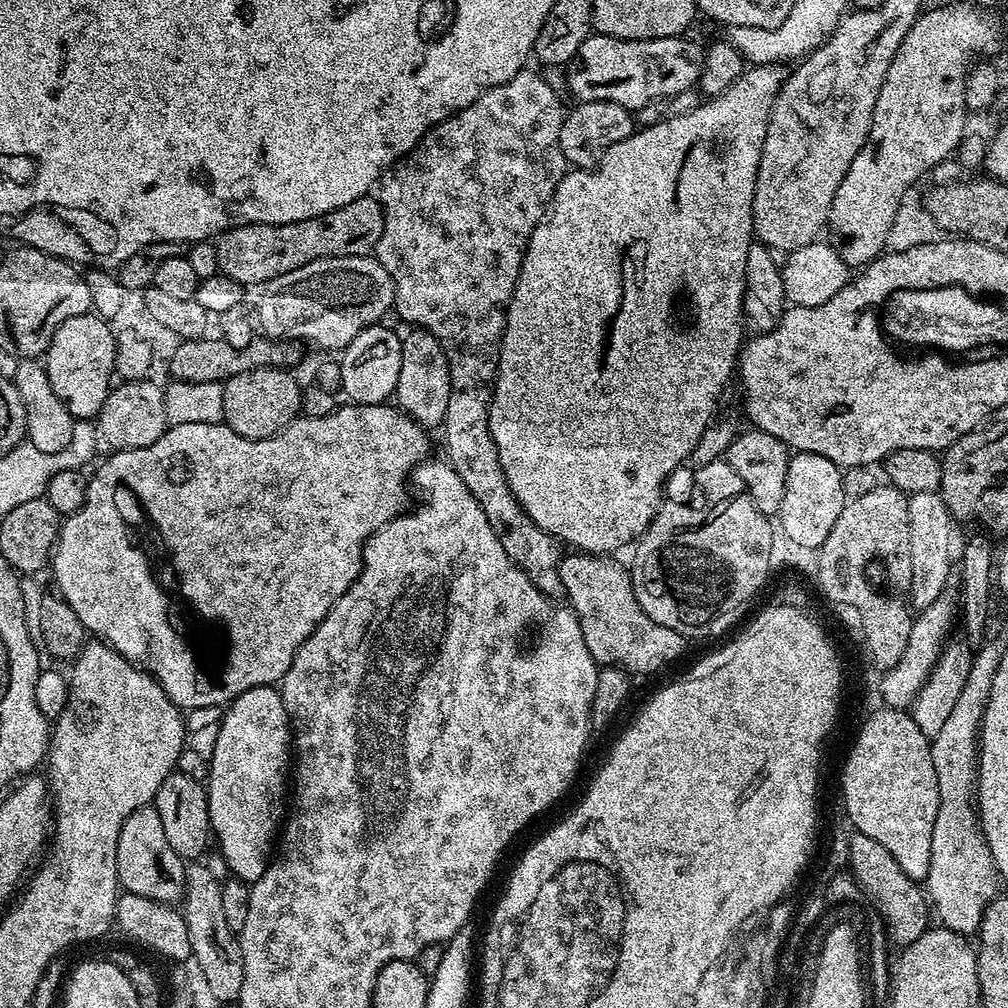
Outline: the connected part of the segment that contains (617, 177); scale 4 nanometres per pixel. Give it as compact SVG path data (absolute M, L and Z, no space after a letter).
M757 64L749 67L732 85L722 94L705 99L705 104L700 104L697 108L692 108L689 112L680 112L677 116L663 118L656 125L641 127L633 131L630 138L610 146L600 157L594 170L568 170L565 171L562 182L558 182L558 190L554 194L552 203L540 224L534 230L534 234L528 239L528 248L524 252L524 261L520 267L520 276L516 279L516 288L512 292L512 298L508 301L506 315L504 318L504 336L500 340L500 365L496 367L496 382L492 389L492 401L488 404L488 425L490 434L496 443L498 458L502 462L502 470L506 474L506 482L518 498L518 502L526 510L526 514L534 521L539 528L546 530L557 541L565 545L573 544L573 549L584 554L616 554L623 544L631 545L637 538L643 536L648 529L652 519L656 517L658 509L661 507L660 487L664 484L664 479L679 466L683 460L687 461L691 457L694 446L702 438L702 434L713 423L717 415L716 403L720 400L720 395L724 392L724 387L728 384L728 379L733 379L738 368L740 350L745 343L746 321L744 311L746 309L746 254L754 242L752 230L752 207L754 206L754 190L756 189L756 179L758 178L758 166L762 158L762 146L766 142L766 126L772 113L772 107L776 101L776 95L780 93L780 87L784 85L786 79L786 68L784 64Z

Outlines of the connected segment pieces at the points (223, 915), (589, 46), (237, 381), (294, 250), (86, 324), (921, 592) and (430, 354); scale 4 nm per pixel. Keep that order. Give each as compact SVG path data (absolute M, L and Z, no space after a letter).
M192 862L186 868L186 887L182 897L184 920L192 943L191 959L196 960L211 993L219 1002L239 1001L244 977L244 959L237 933L232 932L228 912L224 909L224 892L216 876L200 862Z
M593 34L578 46L578 54L567 65L568 84L577 97L577 101L601 100L602 102L618 102L618 106L629 110L637 110L652 101L663 101L663 96L676 96L687 88L695 89L700 82L704 69L705 49L699 48L687 35L670 38L654 38L653 40L623 40Z
M255 368L223 381L223 423L247 440L265 440L278 435L302 412L302 384L290 373L283 368Z
M369 194L342 206L338 210L330 210L321 216L306 218L289 224L237 224L227 232L221 232L215 241L217 266L225 276L234 282L251 286L266 286L274 278L282 274L290 274L290 270L298 270L322 256L367 256L375 253L378 238L384 236L384 208L375 195Z
M96 314L71 316L58 326L42 363L48 372L50 386L54 386L54 394L58 394L62 406L66 406L76 420L99 417L116 372L116 339L111 323Z
M939 491L909 495L908 517L910 518L910 562L912 563L910 604L913 609L922 610L941 599L945 593L944 586L952 570L953 521L950 519L948 503L944 501Z
M412 330L409 333L409 336L405 335L402 339L402 370L398 370L398 386L394 400L400 411L406 413L421 428L439 429L446 418L446 406L450 406L450 370L446 354L442 350L440 341L435 340L429 332Z

